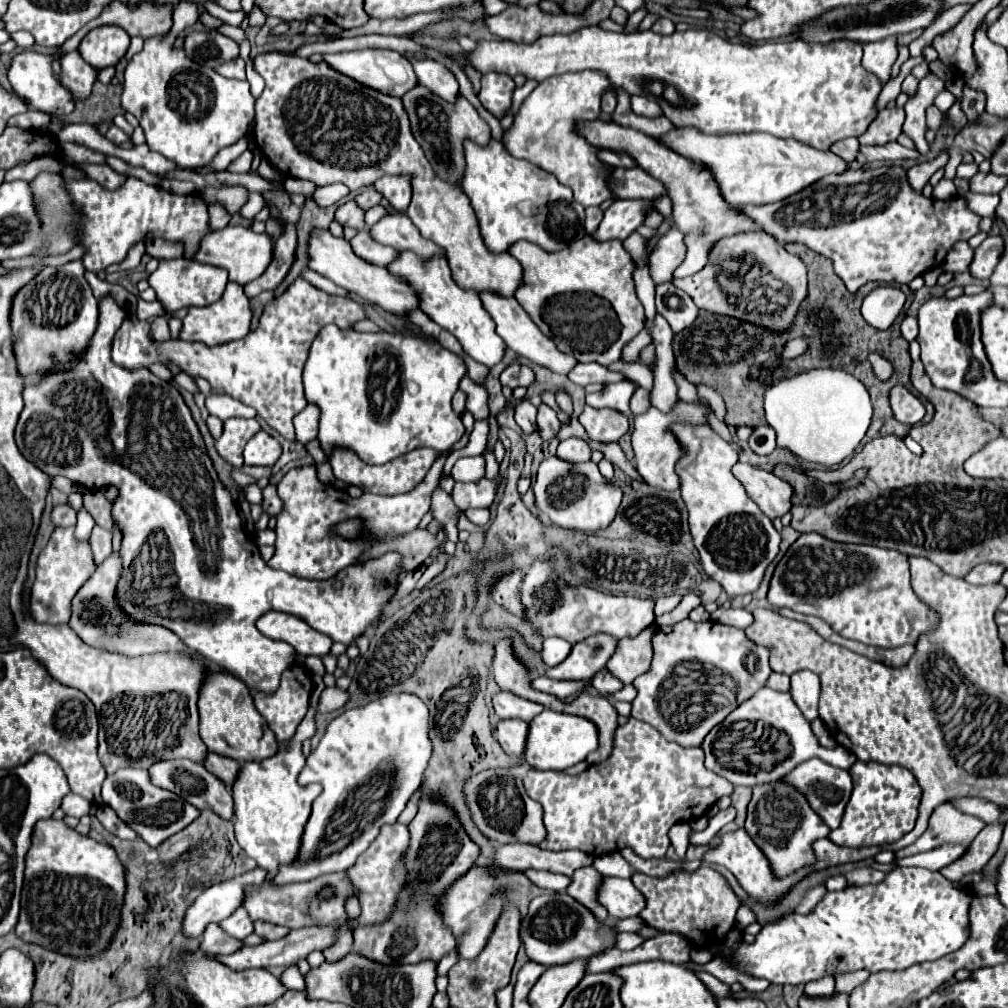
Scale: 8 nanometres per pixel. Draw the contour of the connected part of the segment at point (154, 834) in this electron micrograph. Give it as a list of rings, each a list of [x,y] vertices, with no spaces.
[[[132,767],[118,769],[116,773],[106,777],[106,781],[102,785],[102,801],[104,801],[104,805],[112,807],[114,813],[128,827],[132,827],[138,833],[138,837],[142,837],[150,847],[156,847],[162,841],[166,841],[168,837],[172,837],[174,833],[182,831],[200,815],[200,811],[194,805],[190,805],[188,801],[184,801],[180,795],[154,787],[150,783],[148,771],[132,769]]]

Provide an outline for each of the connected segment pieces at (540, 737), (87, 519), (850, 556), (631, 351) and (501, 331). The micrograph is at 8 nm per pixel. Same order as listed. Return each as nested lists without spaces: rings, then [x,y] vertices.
[[[544,709],[528,723],[528,737],[524,747],[524,759],[532,769],[568,769],[586,759],[588,753],[596,751],[598,733],[596,725],[582,717],[572,717],[566,713],[552,713]]]
[[[80,509],[80,511],[78,511],[78,523],[76,523],[76,531],[74,531],[76,539],[78,539],[78,541],[88,541],[94,525],[96,525],[96,523],[94,523],[92,515],[90,515],[86,509]]]
[[[818,533],[800,535],[786,551],[770,581],[768,603],[772,603],[774,607],[788,607],[804,615],[820,617],[842,637],[884,649],[900,647],[908,641],[912,641],[914,645],[924,631],[928,633],[936,625],[936,615],[912,591],[906,555],[874,545],[846,545],[826,541],[824,537],[818,537]]]
[[[644,329],[642,333],[636,335],[636,339],[632,339],[624,349],[622,349],[622,361],[624,363],[638,363],[638,355],[640,351],[648,345],[648,331]]]
[[[482,291],[480,299],[482,299],[484,309],[492,315],[492,319],[498,327],[498,335],[504,339],[504,343],[512,351],[516,351],[516,355],[522,355],[522,357],[530,359],[532,363],[544,365],[554,373],[562,373],[562,375],[570,373],[570,369],[576,365],[576,359],[568,357],[566,353],[560,353],[556,349],[554,341],[540,333],[540,329],[534,325],[534,321],[528,317],[528,313],[524,313],[524,309],[520,309],[520,305],[514,297],[504,297],[504,295],[498,295],[498,293],[492,293],[492,291]]]

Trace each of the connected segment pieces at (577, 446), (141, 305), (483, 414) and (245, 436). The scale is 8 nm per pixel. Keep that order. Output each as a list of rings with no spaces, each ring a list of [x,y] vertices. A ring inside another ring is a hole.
[[[566,439],[558,445],[558,453],[556,453],[562,461],[568,461],[568,463],[586,463],[590,461],[592,457],[592,451],[588,447],[588,443],[584,439]]]
[[[138,297],[138,305],[136,305],[136,317],[138,319],[154,319],[158,315],[164,315],[164,309],[162,309],[162,305],[158,301],[148,303],[148,301]]]
[[[468,375],[460,381],[460,389],[468,395],[468,399],[466,399],[466,409],[474,415],[474,419],[476,421],[480,421],[480,419],[488,419],[488,415],[490,415],[488,403],[488,395],[486,395],[486,389],[482,387],[482,385],[478,385],[478,383],[474,383]]]
[[[232,417],[224,421],[224,433],[216,441],[218,453],[232,465],[240,467],[242,461],[242,451],[244,445],[260,431],[260,423],[256,419],[242,419],[242,417]]]

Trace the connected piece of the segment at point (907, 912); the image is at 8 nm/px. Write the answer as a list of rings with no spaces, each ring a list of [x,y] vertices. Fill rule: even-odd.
[[[896,867],[886,875],[882,883],[860,887],[854,885],[842,891],[828,891],[810,915],[790,913],[772,925],[764,925],[752,945],[740,941],[740,931],[732,929],[722,947],[734,949],[736,967],[744,969],[754,977],[768,979],[774,985],[806,985],[826,975],[836,977],[840,973],[850,973],[858,969],[866,969],[870,973],[902,971],[914,963],[936,961],[948,953],[954,953],[968,941],[968,909],[972,897],[974,895],[970,893],[970,889],[962,887],[960,883],[948,881],[938,871],[934,873],[920,867]]]

